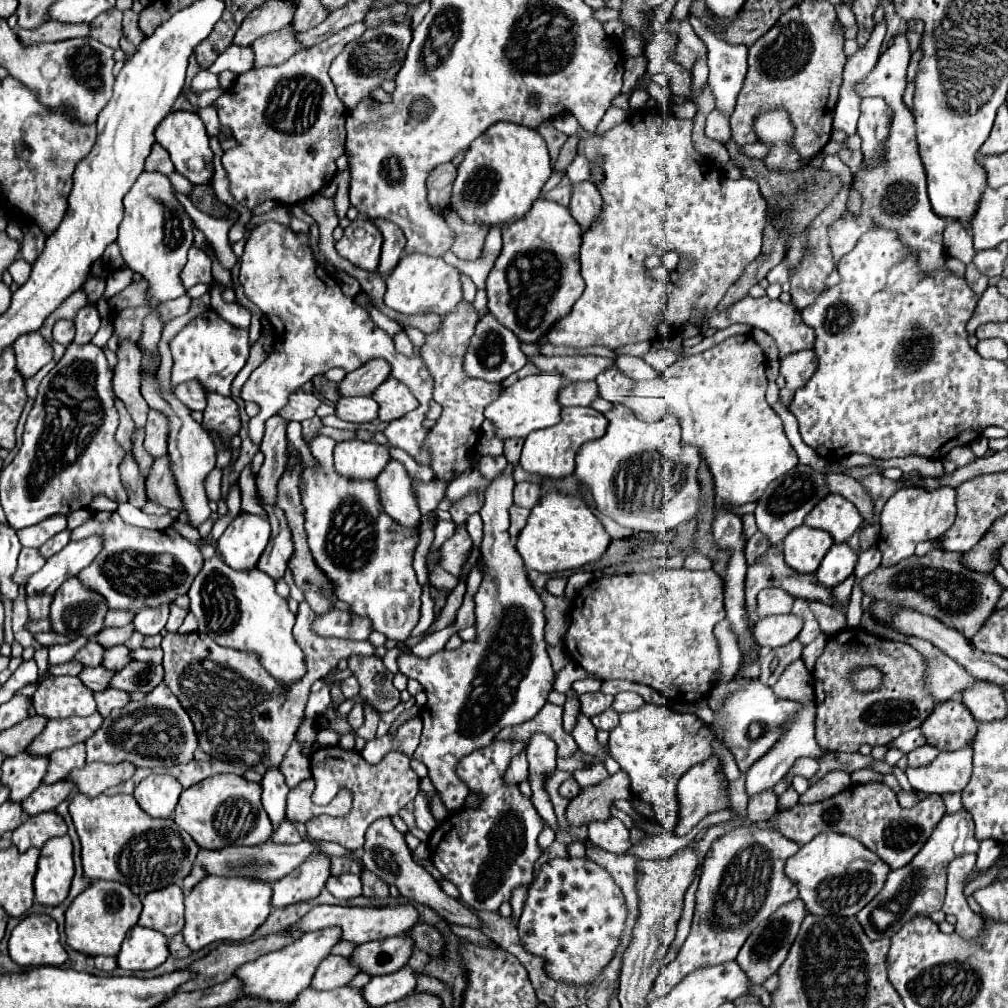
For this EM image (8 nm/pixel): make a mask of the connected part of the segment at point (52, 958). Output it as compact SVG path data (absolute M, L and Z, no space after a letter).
M43 913L27 915L9 937L9 955L21 967L63 965L67 959L57 923Z

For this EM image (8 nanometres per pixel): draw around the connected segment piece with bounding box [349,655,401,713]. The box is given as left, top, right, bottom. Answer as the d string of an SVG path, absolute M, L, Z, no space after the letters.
M351 655L349 669L359 679L361 685L359 693L369 701L371 707L385 713L391 711L401 701L399 691L393 687L393 673L387 673L381 657Z

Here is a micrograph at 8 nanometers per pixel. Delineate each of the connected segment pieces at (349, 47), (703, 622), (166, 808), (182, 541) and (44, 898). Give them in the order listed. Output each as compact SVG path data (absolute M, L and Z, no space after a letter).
M411 17L399 23L383 23L375 29L367 29L359 39L345 45L345 49L333 59L329 75L337 87L339 99L343 99L347 109L355 109L363 101L373 101L371 91L381 87L383 81L395 79L405 63L407 47L411 43Z
M657 569L651 573L629 573L629 575L613 575L605 577L599 581L593 581L581 593L575 597L575 609L571 613L571 625L565 633L565 649L569 657L581 665L583 669L595 673L599 679L629 679L635 683L643 683L665 695L667 699L673 701L685 701L685 703L695 703L703 697L707 697L711 691L711 683L717 679L717 669L719 669L719 647L713 637L713 627L725 617L723 611L723 579L715 575L715 571L689 571L689 569Z
M153 773L135 787L135 801L151 817L171 817L181 795L181 783L167 773Z
M97 511L89 521L73 529L71 539L83 539L93 533L103 535L103 551L95 561L79 573L79 579L87 587L105 595L109 609L123 609L137 613L145 607L157 607L161 603L173 603L175 597L185 595L203 567L201 547L179 535L173 527L165 531L151 531L123 523L113 511Z
M69 835L49 839L41 847L41 857L35 875L35 899L43 905L59 905L67 893L75 875L73 843Z

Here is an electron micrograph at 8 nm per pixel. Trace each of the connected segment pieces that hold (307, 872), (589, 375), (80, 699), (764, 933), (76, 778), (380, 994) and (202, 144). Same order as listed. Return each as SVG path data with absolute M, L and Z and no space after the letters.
M327 853L307 857L301 867L291 875L273 883L273 901L275 907L285 907L299 901L309 901L319 895L325 887L325 881L331 875L331 857Z
M585 355L585 357L531 357L541 371L561 371L567 381L595 381L599 373L611 369L615 359Z
M49 677L43 681L33 695L33 707L37 715L49 719L91 715L97 711L93 691L81 683L77 677Z
M795 899L787 905L781 905L767 921L759 923L759 927L747 937L745 945L741 947L741 951L737 955L737 963L743 967L743 971L747 971L747 977L751 977L751 981L755 985L761 985L769 975L777 973L779 965L787 957L791 943L795 941L795 937L799 933L799 927L801 927L801 921L805 915L807 915L805 903L801 899Z
M121 761L117 765L107 765L107 763L87 763L79 771L71 771L67 779L71 779L77 785L79 793L85 793L89 797L95 797L103 793L105 789L119 785L133 777L137 767L129 761Z
M405 965L395 973L389 975L377 975L373 977L367 987L363 987L363 993L371 1007L381 1007L387 1003L395 1003L395 999L403 999L415 991L417 985L417 973Z
M171 111L155 129L157 143L169 151L177 173L185 175L193 185L203 185L213 175L213 151L209 147L209 135L201 117L193 111Z

